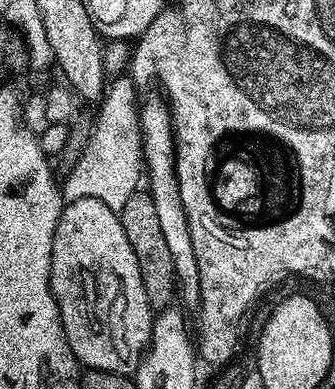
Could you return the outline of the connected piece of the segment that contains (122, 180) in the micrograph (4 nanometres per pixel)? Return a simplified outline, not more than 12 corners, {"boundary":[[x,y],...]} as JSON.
{"boundary":[[138,89],[102,95],[89,140],[61,187],[68,203],[119,212],[138,189]]}

